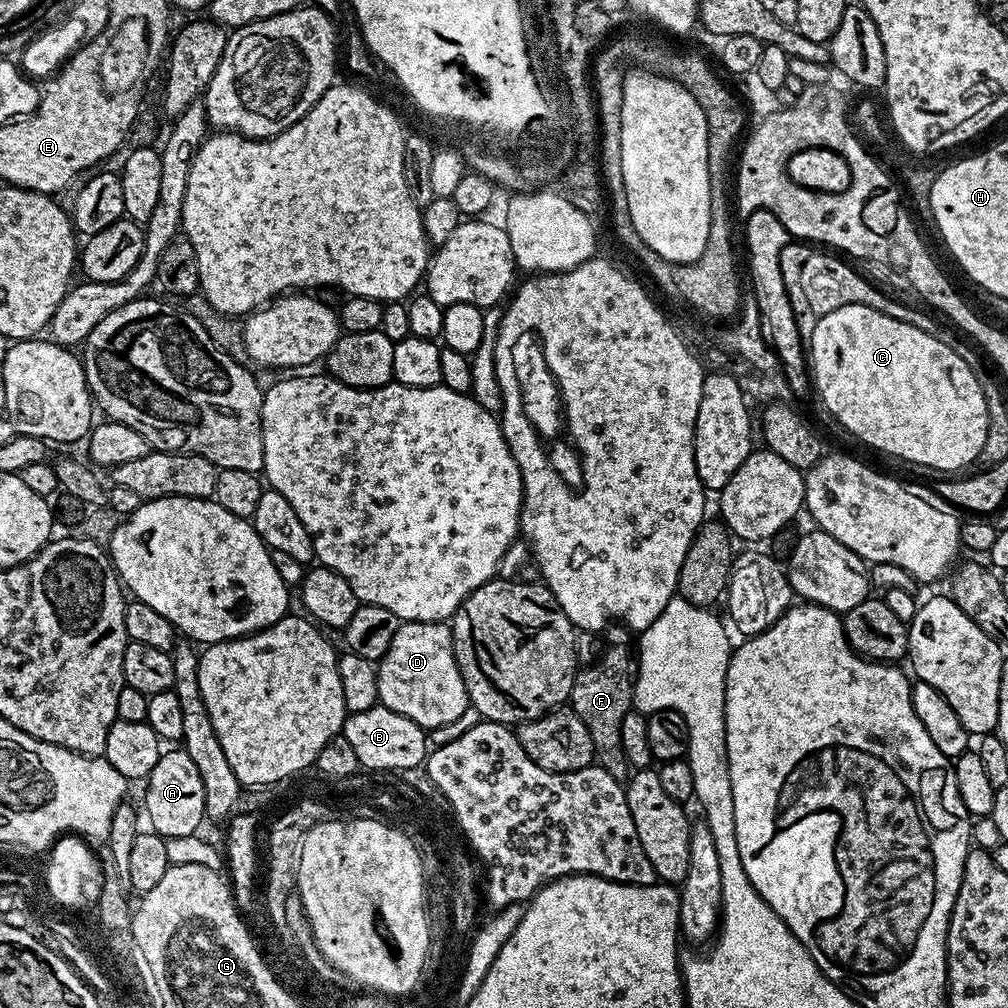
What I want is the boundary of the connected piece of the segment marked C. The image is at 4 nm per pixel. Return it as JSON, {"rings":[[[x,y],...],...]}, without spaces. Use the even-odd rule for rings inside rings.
{"rings":[[[842,306],[842,310],[834,310],[834,314],[826,314],[817,319],[814,334],[810,341],[810,376],[814,381],[814,388],[820,391],[820,400],[828,407],[828,412],[849,432],[857,436],[864,444],[885,452],[888,456],[897,456],[900,460],[909,460],[912,464],[921,464],[924,468],[937,468],[940,474],[956,474],[959,468],[975,465],[976,455],[982,450],[988,433],[988,407],[986,398],[982,394],[982,386],[972,372],[971,366],[962,362],[958,354],[946,342],[938,342],[930,334],[918,330],[918,326],[898,322],[898,318],[890,318],[885,312],[874,310],[870,306]]]}

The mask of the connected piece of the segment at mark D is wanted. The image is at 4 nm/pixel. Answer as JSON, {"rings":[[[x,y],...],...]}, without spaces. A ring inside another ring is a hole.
{"rings":[[[413,620],[401,623],[390,650],[378,662],[380,704],[410,718],[418,727],[431,730],[454,722],[469,708],[462,674],[452,649],[452,630],[447,623]]]}

